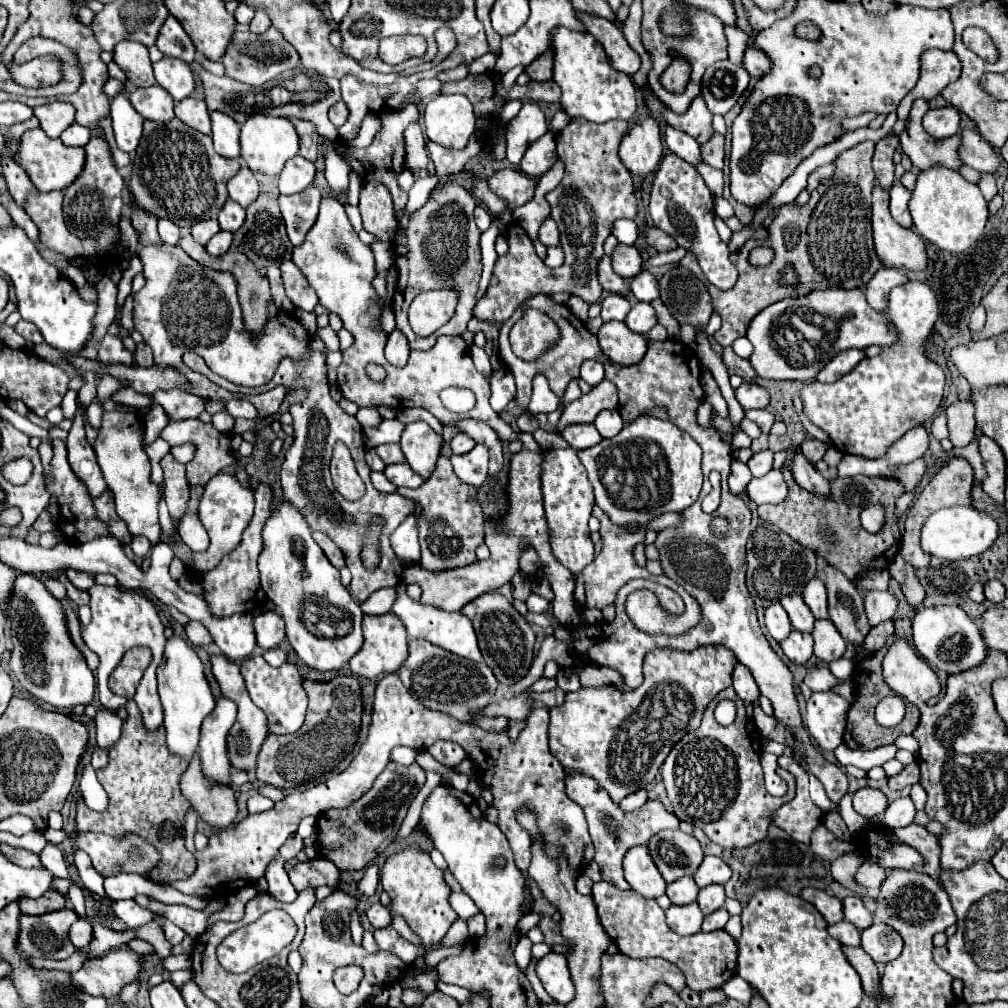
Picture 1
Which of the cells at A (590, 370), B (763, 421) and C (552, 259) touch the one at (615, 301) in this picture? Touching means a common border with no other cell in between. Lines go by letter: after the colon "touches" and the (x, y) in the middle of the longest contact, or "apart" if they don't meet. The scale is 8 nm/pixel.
A: apart
B: apart
C: apart

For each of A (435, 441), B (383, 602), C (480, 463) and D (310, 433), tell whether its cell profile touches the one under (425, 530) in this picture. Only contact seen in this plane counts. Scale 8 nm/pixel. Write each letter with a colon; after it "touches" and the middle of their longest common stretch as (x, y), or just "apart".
A: touches (433, 469)
B: apart
C: touches (458, 476)
D: touches (411, 499)

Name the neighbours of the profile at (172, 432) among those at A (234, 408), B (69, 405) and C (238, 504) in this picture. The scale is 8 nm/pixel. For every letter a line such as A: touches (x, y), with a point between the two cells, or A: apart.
A: apart
B: apart
C: touches (210, 478)

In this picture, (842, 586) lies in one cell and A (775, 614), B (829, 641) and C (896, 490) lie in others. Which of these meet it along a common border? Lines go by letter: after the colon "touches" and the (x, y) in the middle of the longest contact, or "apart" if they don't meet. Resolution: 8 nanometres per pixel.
A: apart
B: touches (837, 629)
C: touches (841, 571)

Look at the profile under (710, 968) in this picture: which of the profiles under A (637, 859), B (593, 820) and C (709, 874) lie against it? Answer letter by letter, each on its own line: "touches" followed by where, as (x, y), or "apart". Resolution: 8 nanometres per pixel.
A: touches (641, 894)
B: touches (614, 885)
C: apart

